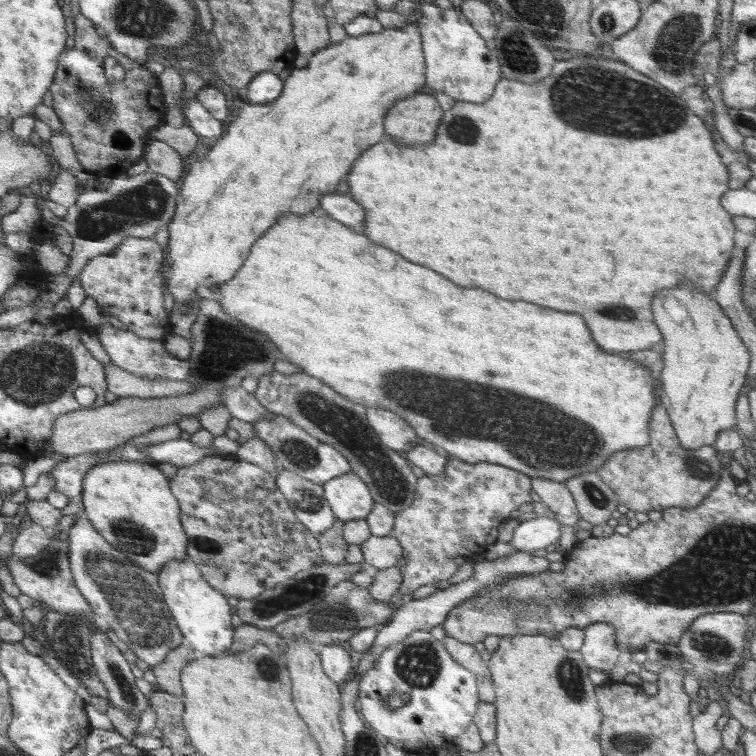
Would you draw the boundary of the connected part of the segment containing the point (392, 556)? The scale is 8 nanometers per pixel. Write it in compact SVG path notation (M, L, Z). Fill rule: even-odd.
M370 535L368 540L359 545L364 553L363 564L375 569L395 567L397 561L403 556L403 546L400 545L399 539L395 539L392 535L383 537Z

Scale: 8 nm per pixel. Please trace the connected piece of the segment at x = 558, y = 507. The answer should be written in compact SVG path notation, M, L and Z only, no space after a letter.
M532 478L532 489L540 496L542 502L548 505L562 525L573 526L581 519L575 500L564 483Z

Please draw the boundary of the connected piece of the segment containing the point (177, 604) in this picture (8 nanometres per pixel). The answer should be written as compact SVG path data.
M190 559L171 562L158 572L159 586L163 589L163 597L166 599L168 608L174 615L179 629L187 646L193 648L194 652L201 652L206 657L224 654L224 650L230 648L234 626L234 616L230 614L230 604L222 596L222 592L210 586L201 575L200 569Z

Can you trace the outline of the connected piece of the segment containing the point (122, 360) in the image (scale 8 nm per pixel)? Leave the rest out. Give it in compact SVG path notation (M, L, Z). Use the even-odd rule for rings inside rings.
M110 324L92 331L97 335L104 350L110 355L110 360L116 366L124 370L146 378L146 380L186 380L190 371L190 362L186 359L178 359L171 356L163 346L163 340L139 337L136 333L121 328L115 328Z

